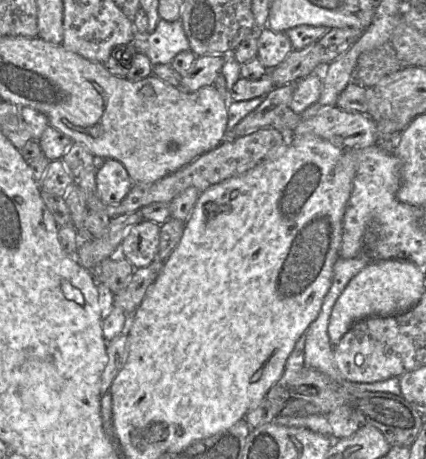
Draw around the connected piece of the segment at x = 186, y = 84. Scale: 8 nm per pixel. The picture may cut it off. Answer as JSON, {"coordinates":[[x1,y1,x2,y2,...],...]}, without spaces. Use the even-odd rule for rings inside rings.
{"coordinates":[[223,54,197,56,192,67,185,74,181,74,181,84,177,88,192,93,203,87,214,85,226,57,227,55]]}

